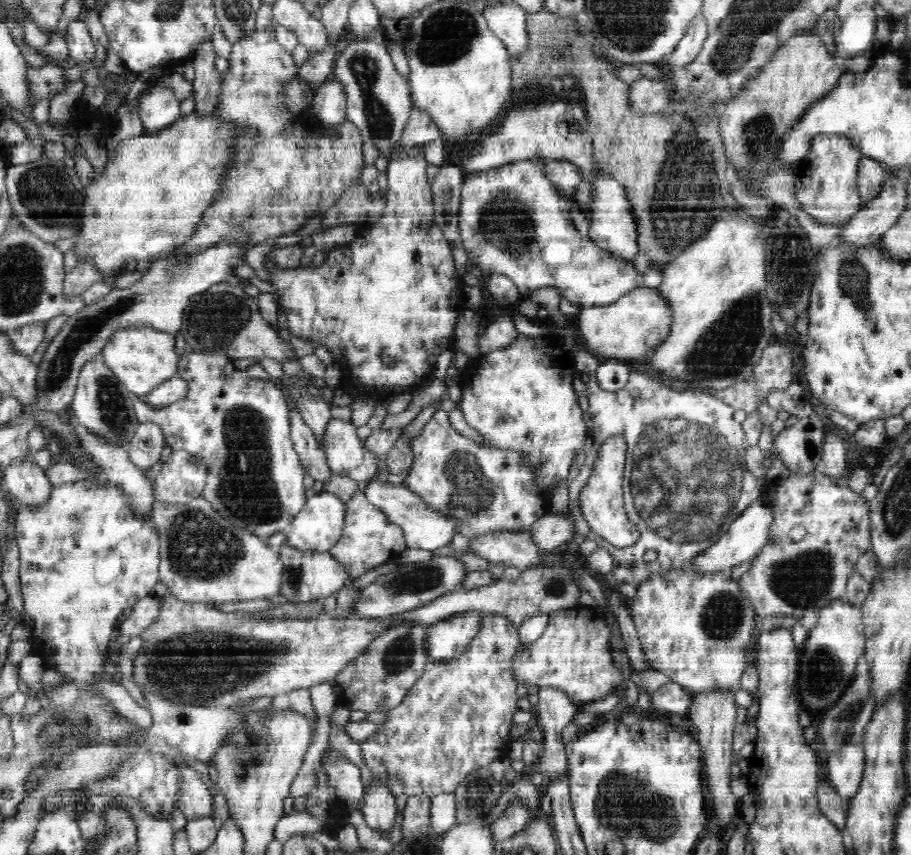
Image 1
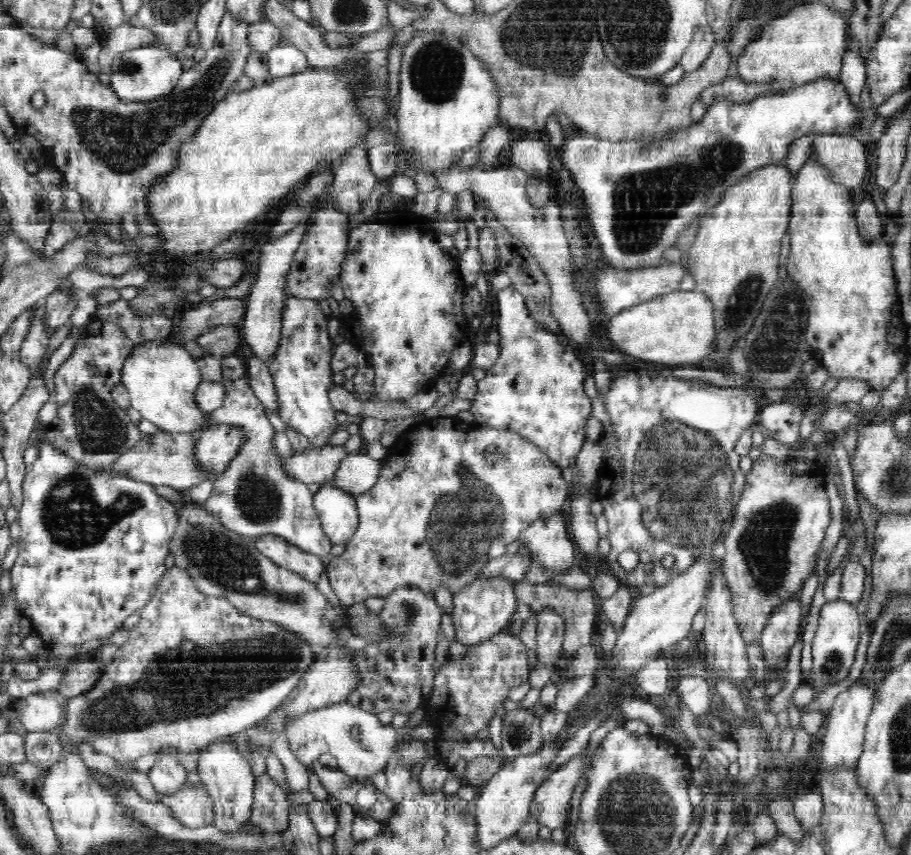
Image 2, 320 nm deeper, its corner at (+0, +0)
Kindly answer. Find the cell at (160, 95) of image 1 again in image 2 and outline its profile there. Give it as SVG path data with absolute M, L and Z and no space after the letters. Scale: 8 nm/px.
M154 45L140 46L118 53L110 66L110 86L124 102L148 102L167 95L180 80L182 59Z

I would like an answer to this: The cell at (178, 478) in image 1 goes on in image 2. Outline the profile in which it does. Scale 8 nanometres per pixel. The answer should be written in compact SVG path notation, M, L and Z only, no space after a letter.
M225 424L206 427L200 431L200 439L195 443L197 466L202 471L210 471L219 476L235 460L244 444L244 431L236 427Z

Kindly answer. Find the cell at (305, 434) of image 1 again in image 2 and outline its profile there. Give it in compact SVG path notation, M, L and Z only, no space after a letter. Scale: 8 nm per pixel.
M255 355L245 360L245 364L248 385L251 386L264 408L277 414L276 391L274 391L274 381L272 381L272 375L270 375L267 364Z

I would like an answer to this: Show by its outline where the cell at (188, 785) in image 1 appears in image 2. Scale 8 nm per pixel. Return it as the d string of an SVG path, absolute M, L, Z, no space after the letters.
M166 751L160 752L159 758L147 773L154 789L160 794L178 792L182 785L188 784L186 774L186 769L176 756Z

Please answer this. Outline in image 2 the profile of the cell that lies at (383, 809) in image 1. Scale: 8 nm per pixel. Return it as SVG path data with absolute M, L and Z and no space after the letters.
M348 701L294 717L284 731L294 756L306 767L307 773L314 773L312 763L319 761L321 755L328 754L336 757L339 769L346 776L353 776L365 785L370 784L374 773L388 764L394 747L401 741L397 728L382 723L375 714Z

